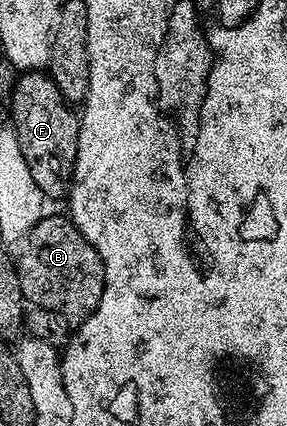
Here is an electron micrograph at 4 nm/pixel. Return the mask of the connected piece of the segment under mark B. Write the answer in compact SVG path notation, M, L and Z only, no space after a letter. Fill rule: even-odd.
M44 215L28 231L26 240L21 242L19 253L16 253L16 264L20 275L20 291L24 291L31 306L59 313L65 321L81 323L96 311L100 295L104 291L104 263L80 235L69 216L50 217Z

